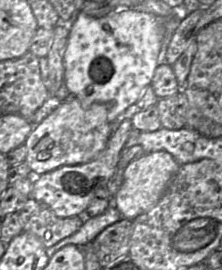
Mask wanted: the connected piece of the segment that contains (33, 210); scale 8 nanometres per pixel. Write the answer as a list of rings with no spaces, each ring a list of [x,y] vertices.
[[[30,197],[18,211],[23,231],[36,235],[45,248],[71,236],[82,226],[81,216],[58,217],[46,205]]]

